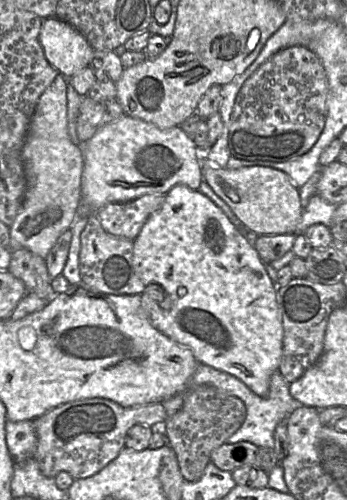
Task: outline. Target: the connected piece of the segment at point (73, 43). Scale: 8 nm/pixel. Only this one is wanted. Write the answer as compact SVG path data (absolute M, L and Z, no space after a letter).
M55 16L43 20L39 42L47 61L66 78L90 66L93 48L79 31Z

